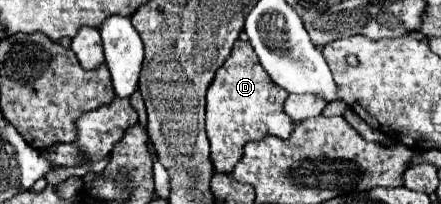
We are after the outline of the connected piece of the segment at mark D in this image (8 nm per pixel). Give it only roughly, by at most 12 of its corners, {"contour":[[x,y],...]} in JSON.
{"contour":[[237,39],[207,91],[217,173],[247,141],[289,137],[285,89]]}

